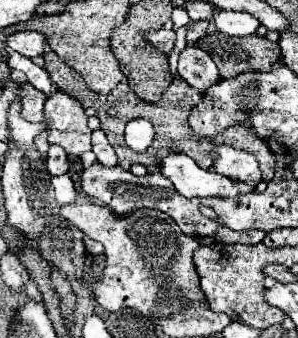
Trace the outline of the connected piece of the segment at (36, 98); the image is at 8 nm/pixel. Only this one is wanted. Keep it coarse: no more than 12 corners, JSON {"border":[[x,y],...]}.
{"border":[[30,84],[20,88],[22,116],[44,122],[46,96]]}

